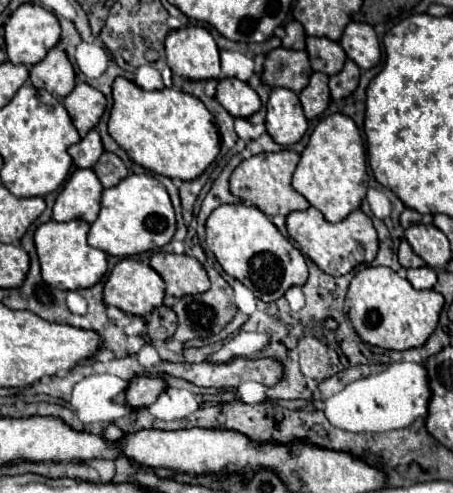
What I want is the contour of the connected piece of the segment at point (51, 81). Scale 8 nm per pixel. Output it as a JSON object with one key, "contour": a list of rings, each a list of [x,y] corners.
{"contour":[[[53,47],[43,61],[29,69],[29,79],[37,89],[45,89],[57,99],[63,99],[75,87],[73,65],[59,47]]]}

